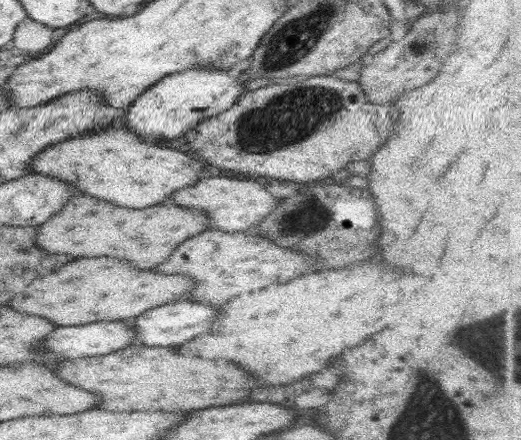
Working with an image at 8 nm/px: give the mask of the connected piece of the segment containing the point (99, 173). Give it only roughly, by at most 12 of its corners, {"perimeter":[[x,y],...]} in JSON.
{"perimeter":[[124,127],[47,146],[30,172],[117,206],[193,186],[203,162]]}

